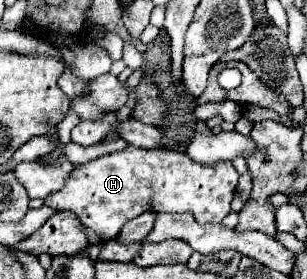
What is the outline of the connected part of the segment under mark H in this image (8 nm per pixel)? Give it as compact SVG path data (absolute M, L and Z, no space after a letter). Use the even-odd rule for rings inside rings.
M129 146L127 150L113 152L77 166L65 180L65 186L45 198L45 206L51 206L53 210L71 210L87 228L95 230L99 238L113 240L127 220L151 210L153 212L191 212L199 224L207 224L207 222L217 224L231 212L231 200L235 194L237 178L239 174L231 162L221 162L221 166L201 166L193 162L185 152L175 152L165 148L141 150L141 148Z

